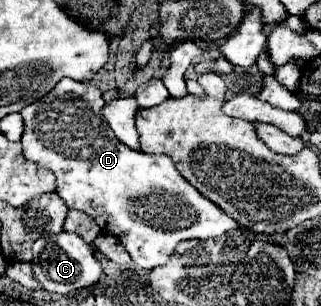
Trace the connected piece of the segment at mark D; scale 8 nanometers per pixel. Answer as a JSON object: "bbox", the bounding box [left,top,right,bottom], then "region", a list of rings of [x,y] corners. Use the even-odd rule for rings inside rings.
{"bbox":[20,78,244,270],"region":[[[64,78],[42,100],[36,100],[20,112],[24,120],[24,134],[20,140],[24,156],[26,160],[54,172],[56,192],[62,196],[68,208],[88,214],[104,232],[116,236],[124,244],[132,260],[144,270],[164,264],[172,256],[176,244],[182,240],[218,238],[224,232],[244,228],[216,204],[204,198],[190,182],[186,182],[176,170],[170,156],[144,154],[140,150],[130,150],[126,144],[122,144],[114,136],[114,132],[110,132],[110,126],[98,112],[104,104],[106,102],[102,98],[100,88],[92,86],[90,82],[76,82]]]}

